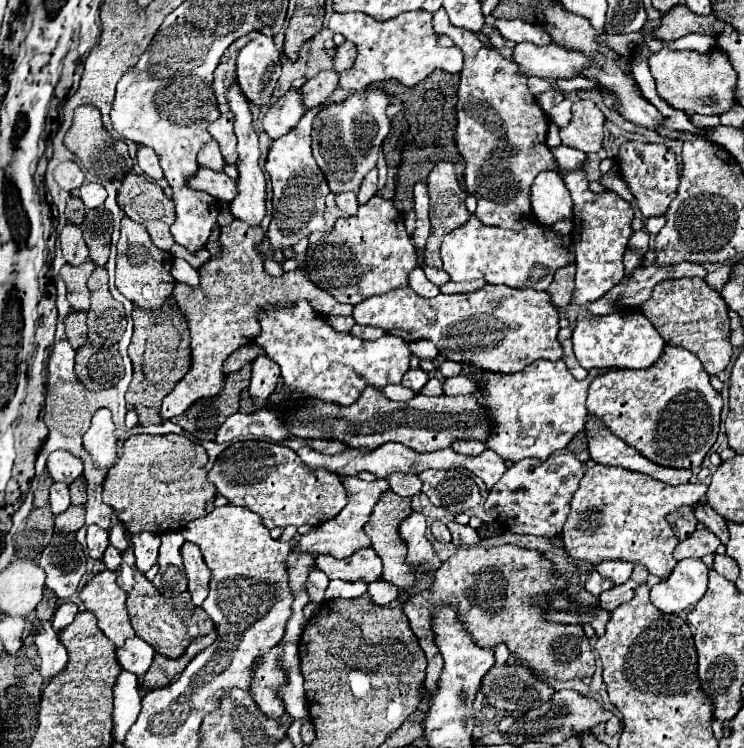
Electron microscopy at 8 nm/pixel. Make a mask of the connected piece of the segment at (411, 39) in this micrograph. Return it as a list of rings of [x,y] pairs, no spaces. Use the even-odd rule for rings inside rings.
[[[425,10],[405,12],[393,20],[377,22],[375,18],[363,12],[347,12],[333,14],[329,20],[329,30],[335,34],[343,34],[357,46],[357,60],[351,70],[341,74],[341,86],[353,86],[355,90],[365,90],[373,82],[399,80],[405,86],[415,86],[425,80],[433,70],[441,68],[445,72],[461,72],[463,68],[463,52],[457,46],[441,48],[437,44],[437,34],[431,24],[431,14]]]

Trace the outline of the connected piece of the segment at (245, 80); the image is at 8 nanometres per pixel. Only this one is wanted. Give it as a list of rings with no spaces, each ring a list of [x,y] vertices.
[[[255,34],[237,56],[237,82],[249,102],[269,104],[277,78],[281,74],[279,50],[271,36]]]

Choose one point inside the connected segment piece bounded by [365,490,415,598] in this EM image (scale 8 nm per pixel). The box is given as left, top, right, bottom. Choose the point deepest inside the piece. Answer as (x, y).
(382, 527)

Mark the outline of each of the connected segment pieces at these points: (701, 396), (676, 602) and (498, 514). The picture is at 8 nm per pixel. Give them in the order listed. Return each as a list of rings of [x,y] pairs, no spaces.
[[[667,346],[665,354],[649,370],[609,370],[597,376],[589,386],[587,412],[599,418],[617,438],[639,450],[655,464],[669,468],[699,468],[705,454],[717,440],[723,398],[709,384],[709,374],[703,370],[699,358],[677,346]]]
[[[700,558],[677,562],[671,576],[651,588],[651,602],[669,614],[697,604],[707,590],[709,570]]]
[[[571,452],[553,454],[547,460],[519,460],[511,468],[507,468],[503,478],[491,488],[485,500],[485,512],[509,532],[555,538],[559,536],[559,530],[567,520],[569,502],[581,478],[583,464]]]

